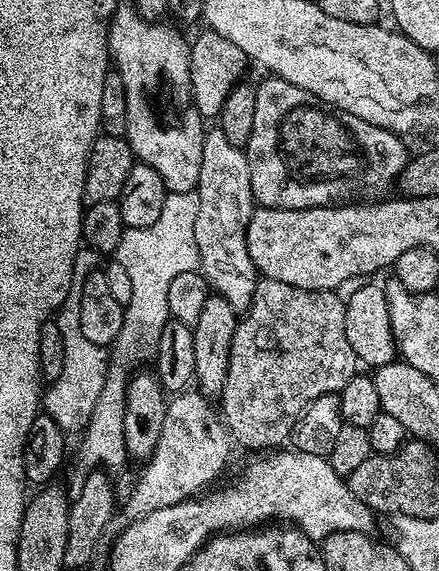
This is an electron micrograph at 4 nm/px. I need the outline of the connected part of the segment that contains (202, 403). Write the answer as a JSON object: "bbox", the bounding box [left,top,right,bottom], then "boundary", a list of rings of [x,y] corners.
{"bbox":[112,388,233,531],"boundary":[[[195,388],[176,393],[168,401],[164,427],[156,450],[142,467],[144,470],[139,474],[134,495],[112,517],[112,531],[124,530],[128,522],[135,522],[157,508],[169,508],[196,497],[206,491],[212,485],[210,482],[226,468],[233,439],[222,417],[218,413],[211,414],[211,402],[208,395]]]}

